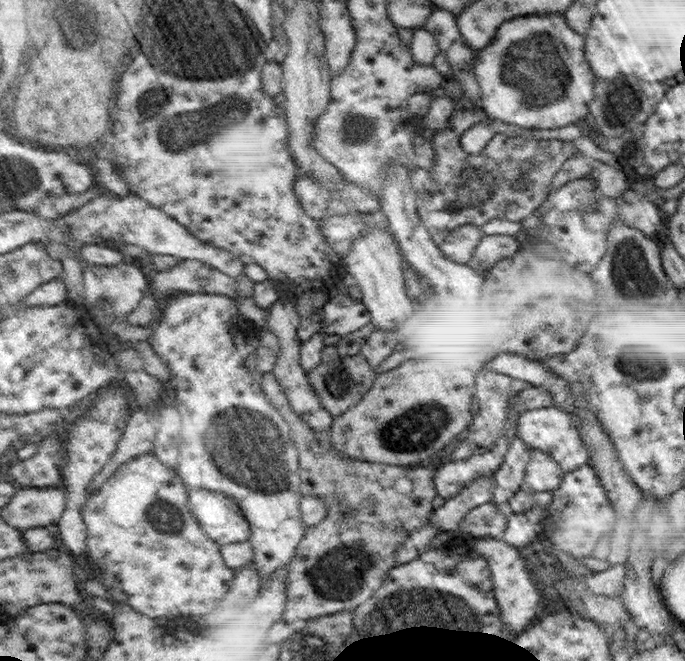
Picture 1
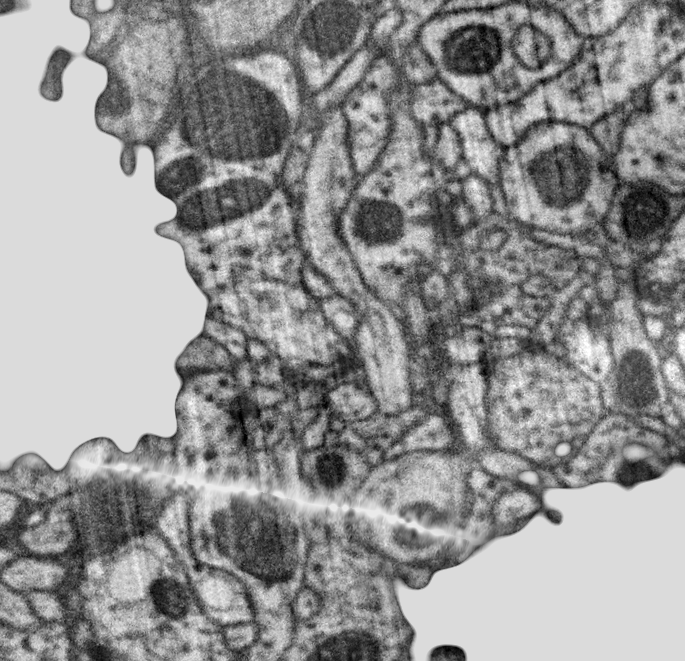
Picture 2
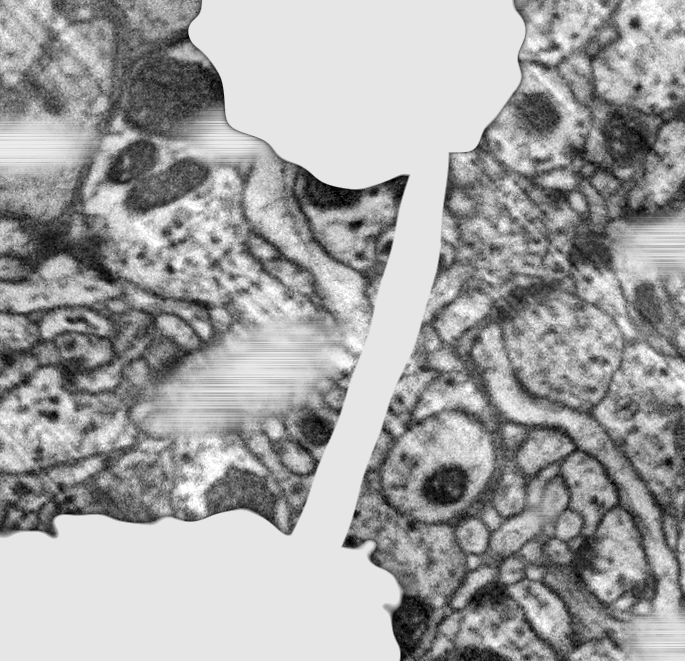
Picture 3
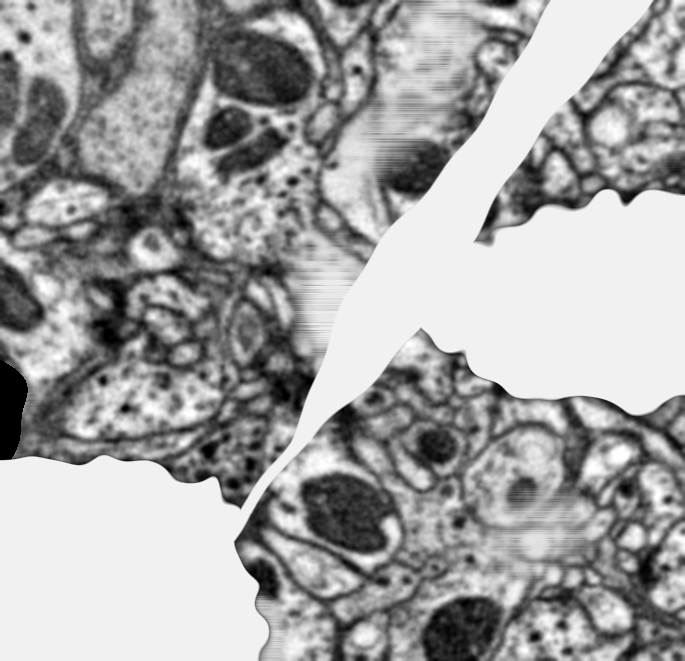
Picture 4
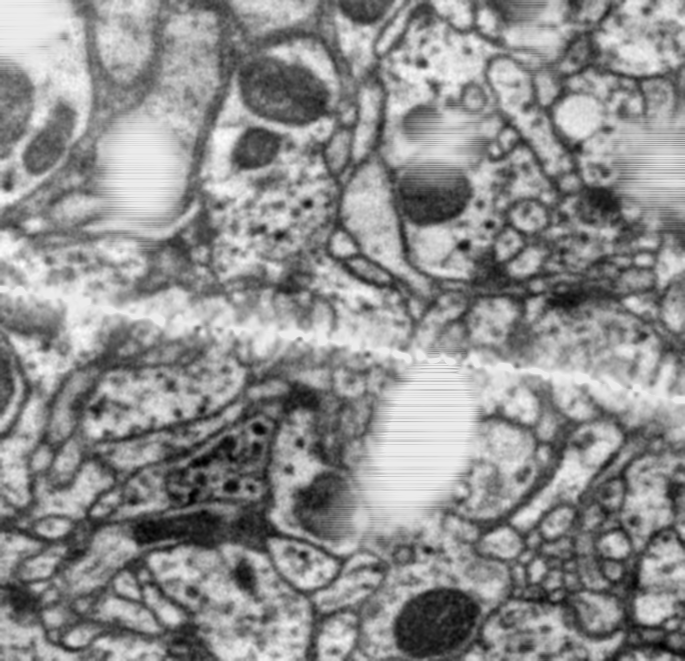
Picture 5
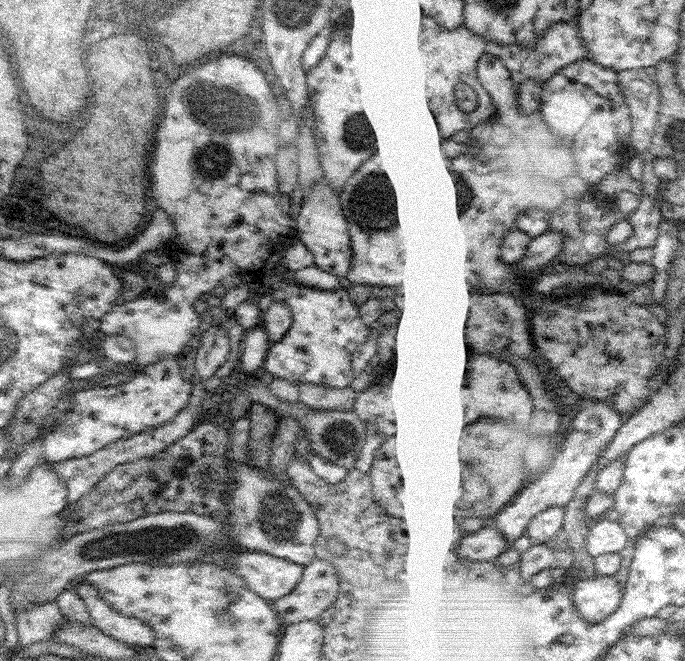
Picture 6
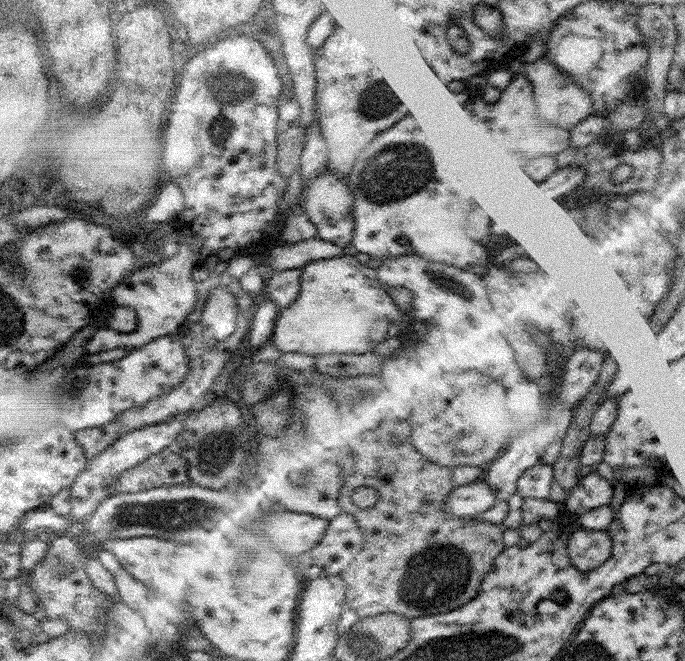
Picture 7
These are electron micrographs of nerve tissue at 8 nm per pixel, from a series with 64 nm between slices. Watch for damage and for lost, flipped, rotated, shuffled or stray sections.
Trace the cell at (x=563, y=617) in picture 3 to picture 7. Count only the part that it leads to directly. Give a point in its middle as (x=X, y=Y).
(x=587, y=550)

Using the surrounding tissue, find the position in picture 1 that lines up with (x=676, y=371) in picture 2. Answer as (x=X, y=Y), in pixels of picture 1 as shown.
(x=669, y=255)

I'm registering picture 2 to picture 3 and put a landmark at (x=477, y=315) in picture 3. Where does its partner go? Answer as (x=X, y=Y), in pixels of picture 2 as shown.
(x=463, y=360)

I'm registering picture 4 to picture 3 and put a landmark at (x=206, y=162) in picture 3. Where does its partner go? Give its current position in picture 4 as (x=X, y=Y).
(x=287, y=132)

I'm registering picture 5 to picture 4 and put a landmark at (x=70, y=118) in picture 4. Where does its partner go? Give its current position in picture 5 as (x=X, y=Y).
(x=83, y=126)

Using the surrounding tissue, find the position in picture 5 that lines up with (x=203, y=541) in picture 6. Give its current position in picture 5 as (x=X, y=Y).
(x=250, y=528)

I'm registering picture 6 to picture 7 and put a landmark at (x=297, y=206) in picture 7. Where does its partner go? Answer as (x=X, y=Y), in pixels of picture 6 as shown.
(x=297, y=234)

